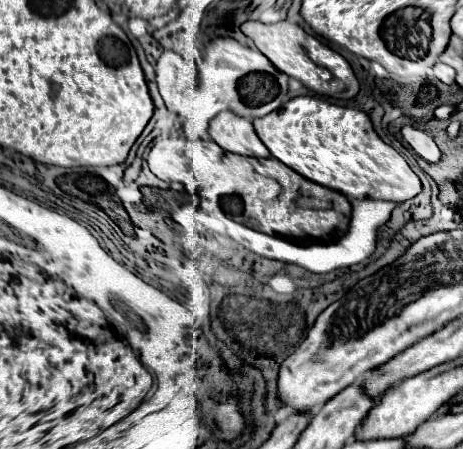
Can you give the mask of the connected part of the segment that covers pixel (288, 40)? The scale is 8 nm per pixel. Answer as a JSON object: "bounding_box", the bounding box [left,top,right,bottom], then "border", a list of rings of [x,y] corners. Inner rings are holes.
{"bounding_box":[241,21,359,99],"border":[[[247,21],[241,25],[241,31],[253,39],[253,43],[257,45],[257,49],[271,59],[271,63],[283,71],[285,75],[299,79],[305,87],[313,89],[319,95],[325,97],[335,97],[335,99],[351,99],[357,95],[359,91],[359,83],[349,67],[349,63],[335,53],[333,49],[329,49],[327,45],[323,45],[317,37],[305,33],[297,23],[291,21],[279,21],[273,25],[265,25],[261,21]]]}

